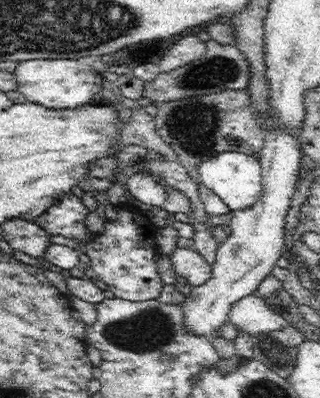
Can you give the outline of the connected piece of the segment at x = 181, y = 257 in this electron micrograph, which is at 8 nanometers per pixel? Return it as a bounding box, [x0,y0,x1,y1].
[169,246,211,287]

